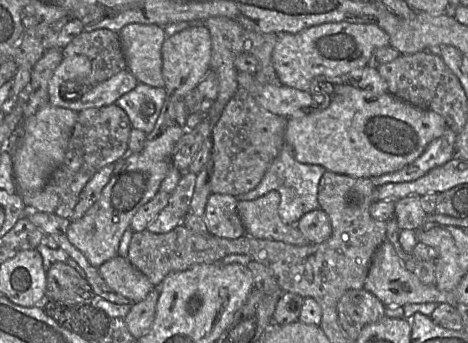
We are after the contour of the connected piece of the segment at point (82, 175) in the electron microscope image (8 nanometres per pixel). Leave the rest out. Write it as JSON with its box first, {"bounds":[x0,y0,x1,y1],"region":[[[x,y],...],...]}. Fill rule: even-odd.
{"bounds":[19,104,130,219],"region":[[[115,104],[78,112],[63,162],[52,172],[45,186],[36,191],[19,190],[28,211],[39,211],[69,219],[78,202],[80,192],[89,179],[104,166],[118,163],[128,152],[130,120]]]}

